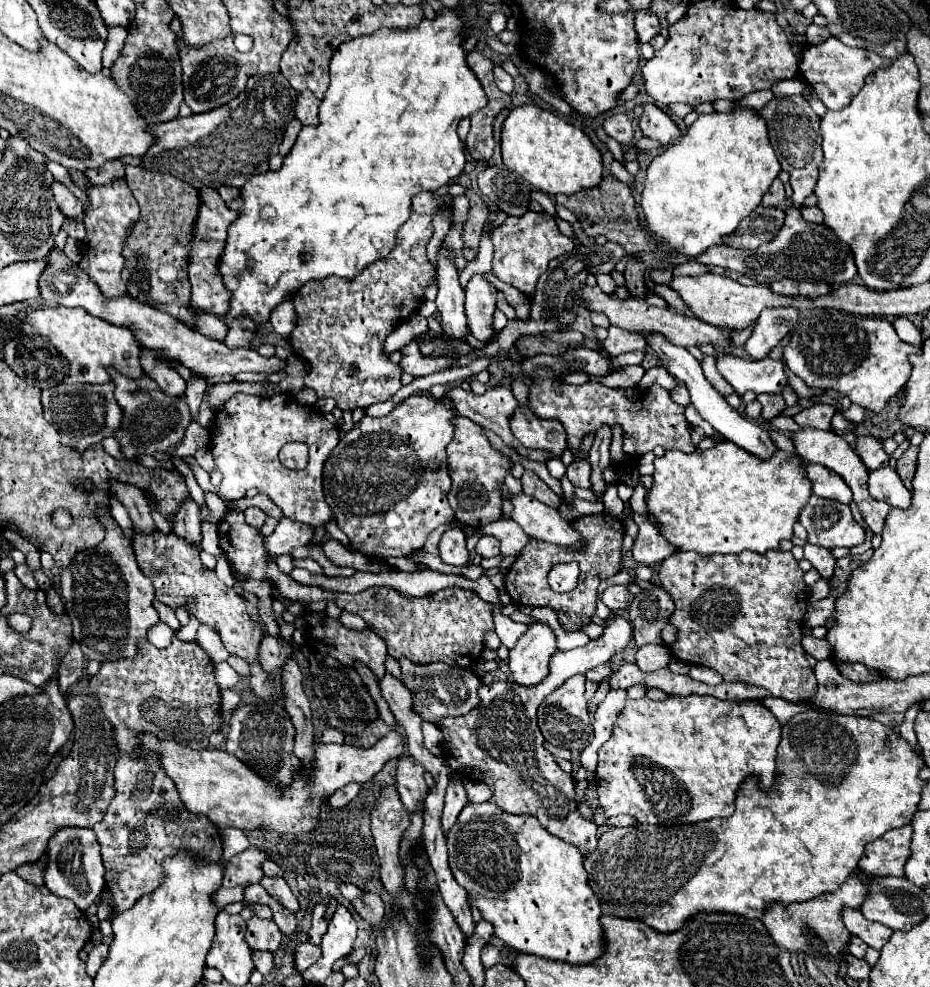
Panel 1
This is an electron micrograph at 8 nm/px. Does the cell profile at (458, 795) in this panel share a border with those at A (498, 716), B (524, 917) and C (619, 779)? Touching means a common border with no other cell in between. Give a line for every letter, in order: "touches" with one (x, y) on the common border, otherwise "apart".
A: touches (458, 774)
B: touches (456, 819)
C: apart

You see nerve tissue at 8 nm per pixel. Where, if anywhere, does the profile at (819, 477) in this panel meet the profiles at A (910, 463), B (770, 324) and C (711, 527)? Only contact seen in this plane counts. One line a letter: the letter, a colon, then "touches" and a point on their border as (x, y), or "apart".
A: apart
B: apart
C: touches (809, 479)

